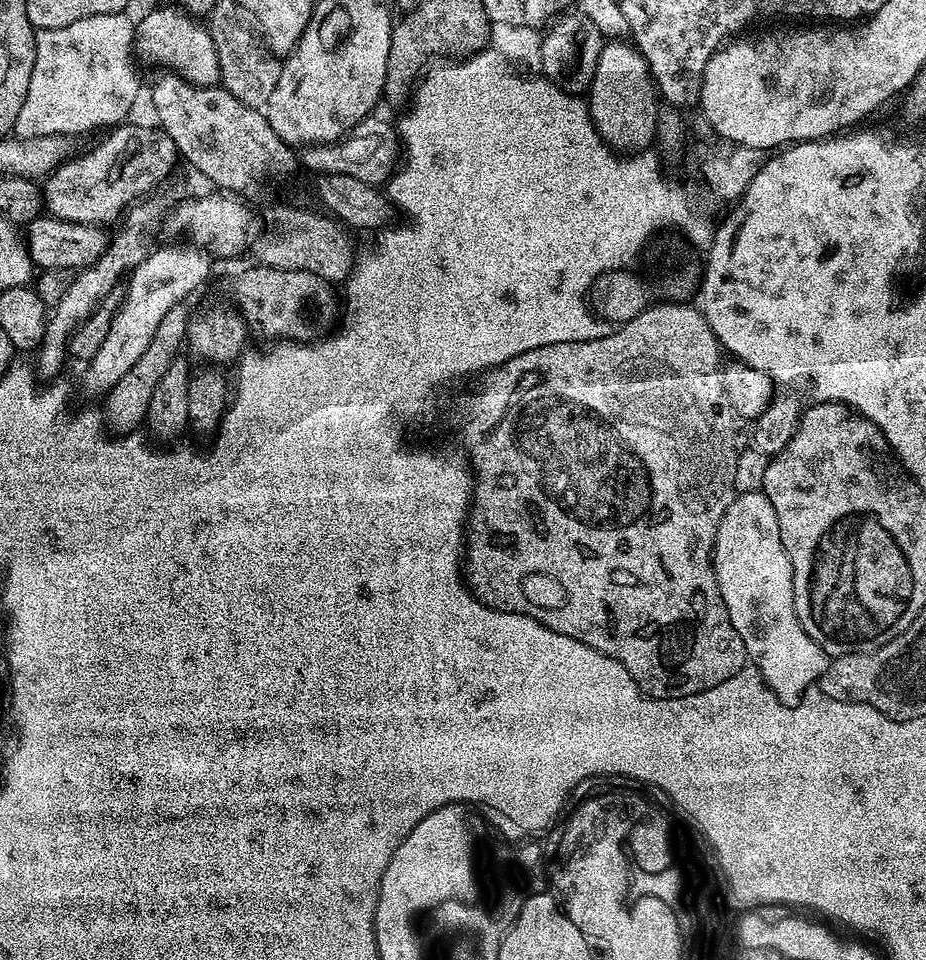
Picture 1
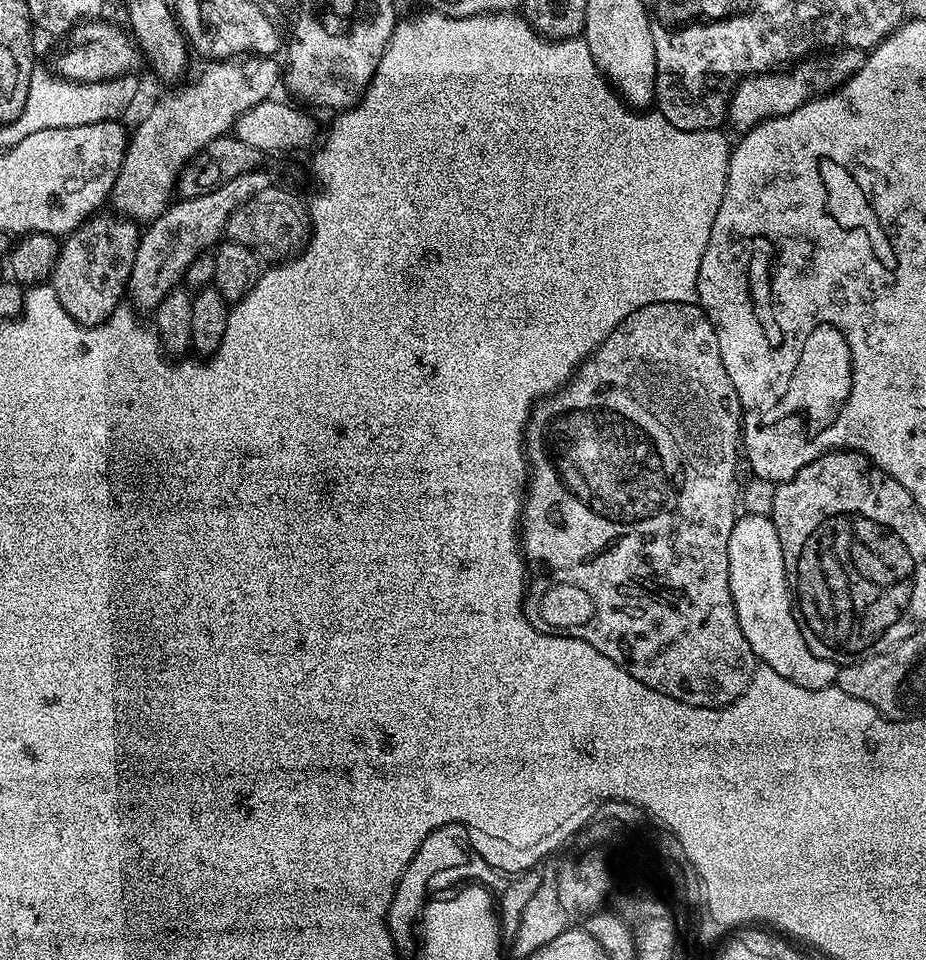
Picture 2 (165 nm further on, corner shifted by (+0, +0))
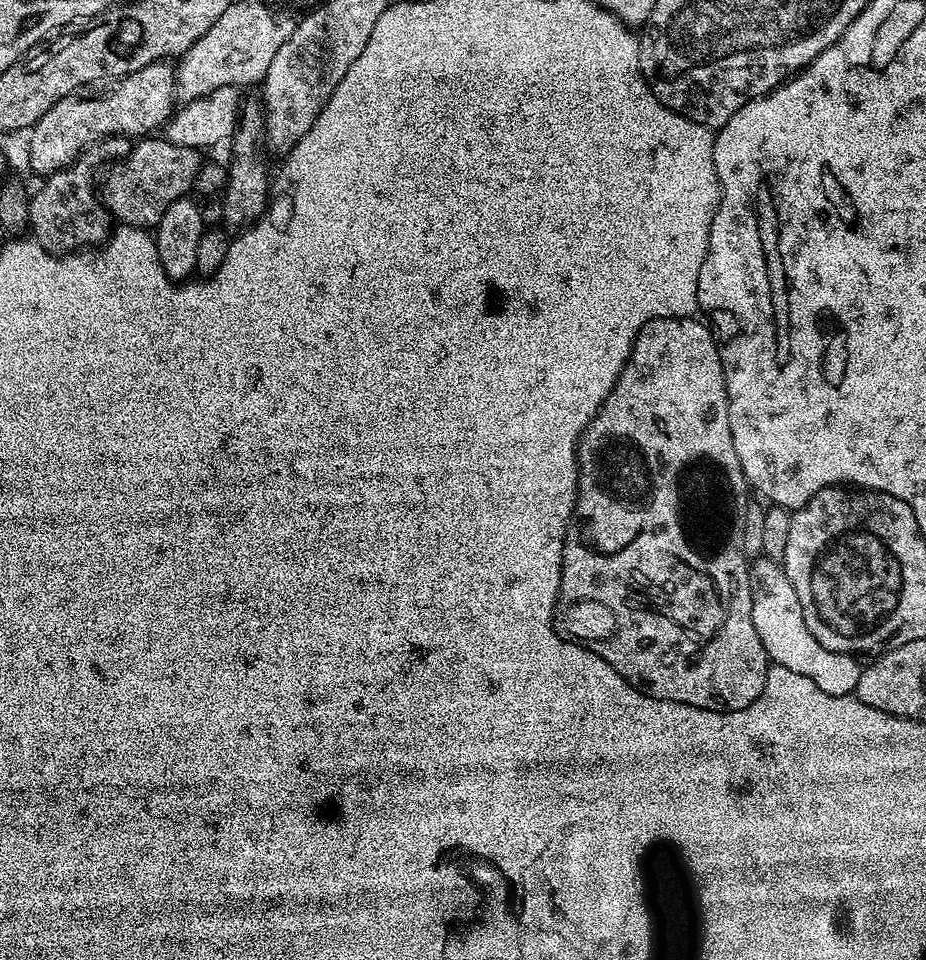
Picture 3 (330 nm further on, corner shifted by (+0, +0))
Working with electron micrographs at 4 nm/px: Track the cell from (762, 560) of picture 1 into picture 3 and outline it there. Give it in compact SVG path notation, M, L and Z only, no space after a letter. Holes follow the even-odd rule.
M760 558L757 564L755 561L751 565L750 575L754 630L758 630L758 638L762 638L769 661L786 666L786 670L794 670L794 674L810 678L810 682L814 682L818 690L826 690L826 694L853 695L862 671L861 661L846 652L826 650L826 646L822 646L822 642L810 634L810 626L806 626L806 618L802 618L798 594L794 594L794 586L790 586L790 578L786 578L783 567L775 560Z

